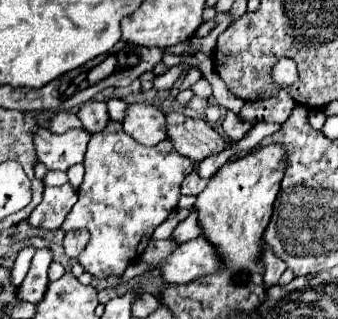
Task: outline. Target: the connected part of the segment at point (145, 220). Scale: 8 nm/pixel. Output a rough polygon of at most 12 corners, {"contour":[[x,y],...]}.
{"contour":[[118,121],[92,135],[78,201],[80,265],[122,275],[194,169],[170,139]]}

